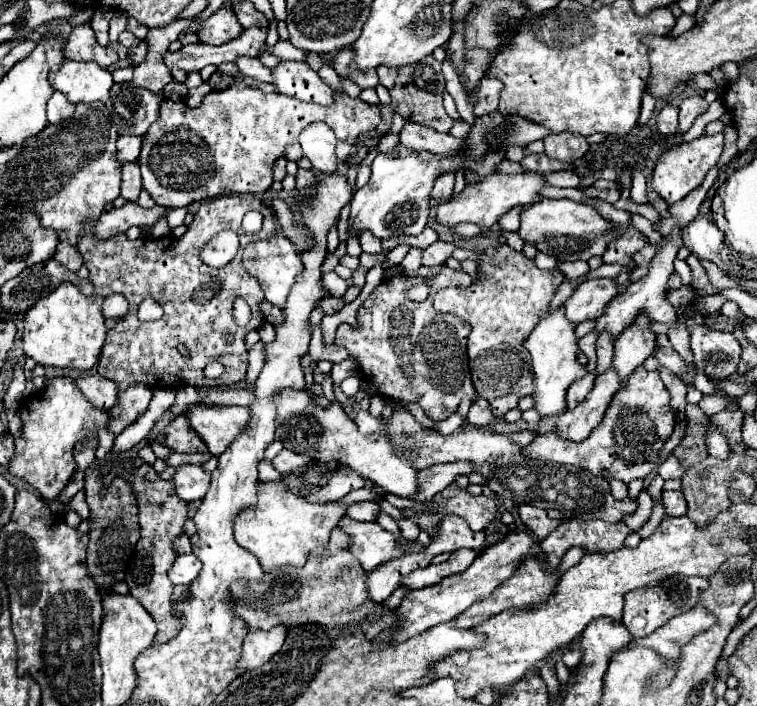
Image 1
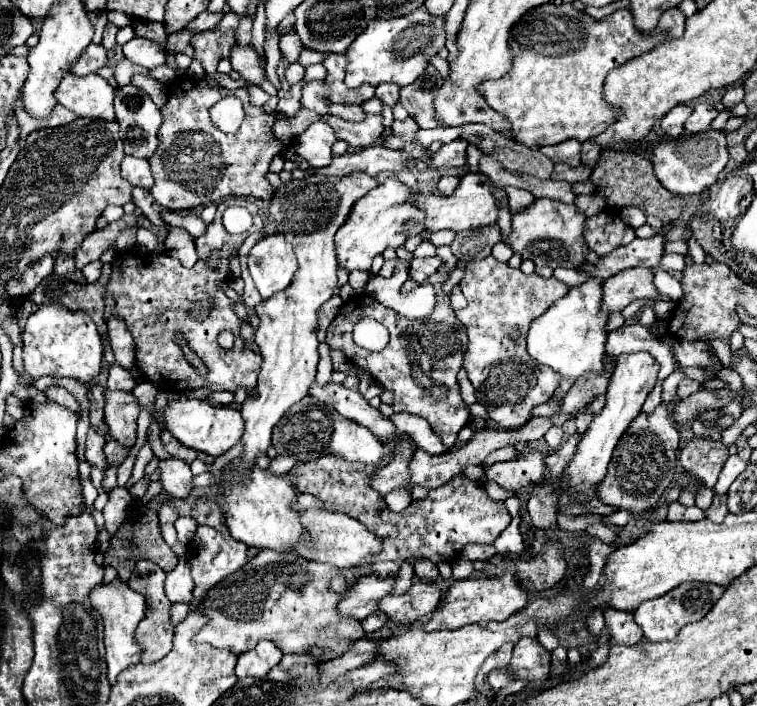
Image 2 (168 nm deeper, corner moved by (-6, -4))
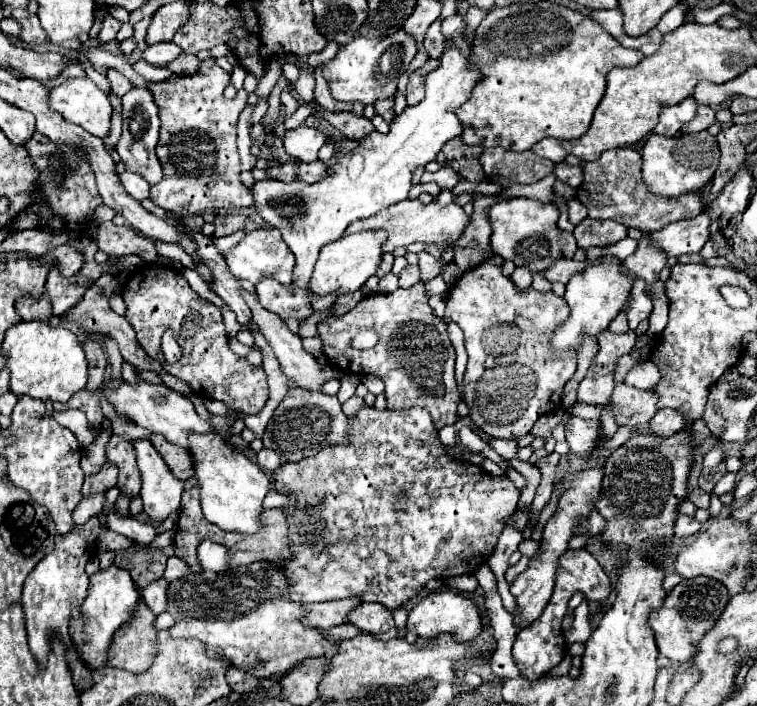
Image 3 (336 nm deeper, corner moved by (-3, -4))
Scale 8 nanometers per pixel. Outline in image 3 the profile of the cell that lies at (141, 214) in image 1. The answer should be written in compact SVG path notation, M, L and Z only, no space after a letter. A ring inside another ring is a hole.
M56 247L54 251L46 253L40 261L54 261L54 265L60 269L60 275L66 275L66 277L72 277L74 273L78 273L78 269L82 267L84 263L84 257L72 249L72 247Z

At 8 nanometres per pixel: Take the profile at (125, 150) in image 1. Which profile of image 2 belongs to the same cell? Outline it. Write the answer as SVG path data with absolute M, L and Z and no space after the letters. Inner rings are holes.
M125 155L123 163L121 163L121 175L131 185L137 185L137 187L143 187L143 189L149 189L153 185L153 175L151 175L147 159Z

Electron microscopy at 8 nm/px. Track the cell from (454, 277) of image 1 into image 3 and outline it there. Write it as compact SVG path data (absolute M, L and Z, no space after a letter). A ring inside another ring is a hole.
M424 283L410 289L396 289L390 295L366 295L344 317L328 317L318 323L322 351L330 365L344 365L346 373L374 375L386 383L386 399L390 409L424 407L434 421L436 429L454 425L458 419L456 407L462 401L454 379L454 347L450 343L446 325L436 317L428 305ZM372 329L378 333L378 343L372 349L354 349L352 337L358 331Z

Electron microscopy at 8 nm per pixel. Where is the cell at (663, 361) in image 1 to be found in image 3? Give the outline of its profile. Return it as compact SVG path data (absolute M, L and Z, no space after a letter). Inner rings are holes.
M626 307L620 309L620 313L614 317L614 321L610 323L608 329L614 331L614 333L626 333L626 331L628 331L628 323L626 323Z

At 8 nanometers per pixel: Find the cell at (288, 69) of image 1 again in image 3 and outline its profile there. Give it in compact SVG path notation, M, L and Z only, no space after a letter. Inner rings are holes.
M318 107L318 115L322 119L326 119L332 127L340 129L342 135L352 139L352 141L360 141L360 139L364 139L366 135L370 135L374 131L372 121L366 119L366 117L356 117L352 113L330 113L322 107Z

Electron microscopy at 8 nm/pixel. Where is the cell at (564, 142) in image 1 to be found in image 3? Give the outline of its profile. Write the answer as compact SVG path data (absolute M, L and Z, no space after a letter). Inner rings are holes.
M542 139L540 143L536 143L532 147L532 151L540 157L548 157L554 163L562 163L564 157L566 157L566 151L562 149L560 141L556 141L556 139Z

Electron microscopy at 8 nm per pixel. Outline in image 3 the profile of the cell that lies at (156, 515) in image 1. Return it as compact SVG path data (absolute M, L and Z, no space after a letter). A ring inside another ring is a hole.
M140 601L136 615L132 615L132 619L124 623L124 627L120 627L120 631L116 631L112 639L112 651L108 653L108 667L124 669L128 673L144 673L150 667L150 663L156 657L156 629L152 621L154 613Z

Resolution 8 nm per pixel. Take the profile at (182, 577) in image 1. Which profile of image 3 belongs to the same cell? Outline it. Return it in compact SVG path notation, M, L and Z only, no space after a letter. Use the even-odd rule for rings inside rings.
M156 579L140 591L140 597L148 605L148 609L154 611L154 615L158 615L158 613L166 611L166 607L168 607L166 593L168 593L168 581L166 579Z

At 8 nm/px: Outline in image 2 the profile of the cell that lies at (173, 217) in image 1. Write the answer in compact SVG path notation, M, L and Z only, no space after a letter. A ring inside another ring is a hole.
M169 227L165 247L169 255L175 255L179 261L185 263L185 267L193 267L193 263L197 261L195 241L183 227Z

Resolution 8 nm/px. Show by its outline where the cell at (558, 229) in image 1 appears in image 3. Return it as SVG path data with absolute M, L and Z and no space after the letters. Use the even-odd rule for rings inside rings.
M526 197L498 201L488 209L488 221L492 227L490 249L506 261L512 261L516 267L526 267L532 273L548 269L554 261L562 257L572 259L578 249L574 235L558 229L558 209L552 203L542 203Z

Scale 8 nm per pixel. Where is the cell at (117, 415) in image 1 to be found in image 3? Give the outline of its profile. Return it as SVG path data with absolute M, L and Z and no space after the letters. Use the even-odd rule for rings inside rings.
M104 463L100 473L90 475L90 477L84 479L82 497L90 497L94 493L106 493L108 489L112 489L116 485L116 479L118 479L116 467L112 467L112 463Z

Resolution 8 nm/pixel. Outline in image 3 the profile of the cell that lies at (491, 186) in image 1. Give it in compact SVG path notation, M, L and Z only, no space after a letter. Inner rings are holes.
M404 199L400 203L394 203L392 207L386 207L384 211L378 211L376 215L368 217L368 219L360 219L360 221L352 223L344 235L366 231L366 229L382 229L388 235L388 239L384 243L384 251L392 253L396 247L408 247L410 243L418 243L418 241L420 243L434 243L434 245L452 243L462 235L468 221L470 221L470 217L464 213L464 209L458 203L450 203L446 207L440 207L438 201L424 205L418 199L414 199L414 201Z

